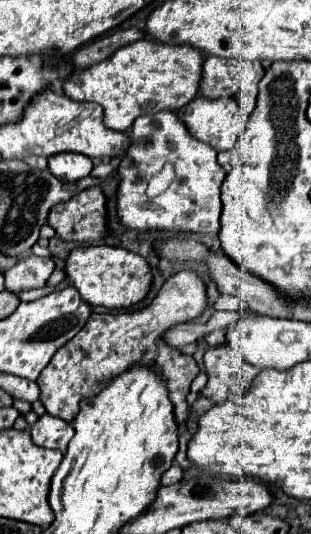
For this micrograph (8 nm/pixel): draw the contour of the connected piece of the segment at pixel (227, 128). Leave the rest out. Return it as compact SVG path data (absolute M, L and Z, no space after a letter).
M195 97L191 103L181 107L177 115L183 117L185 127L195 139L211 145L217 151L233 149L235 141L247 127L247 117L233 97Z

